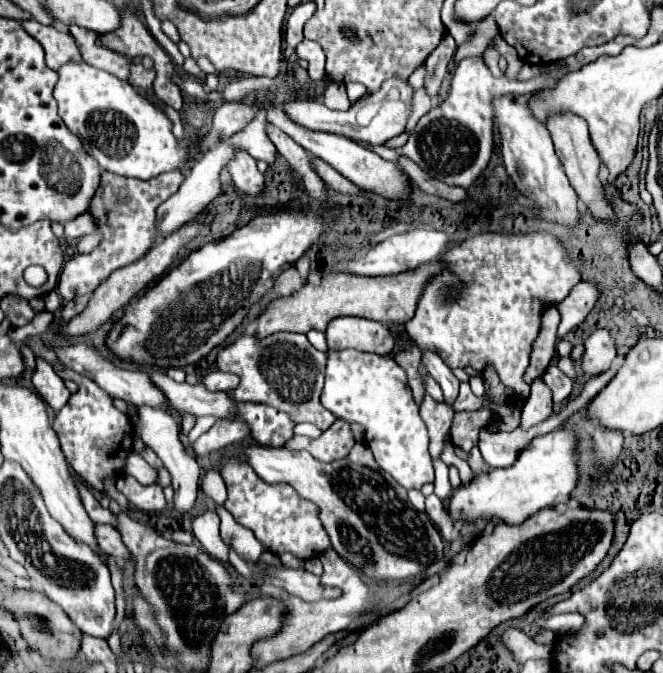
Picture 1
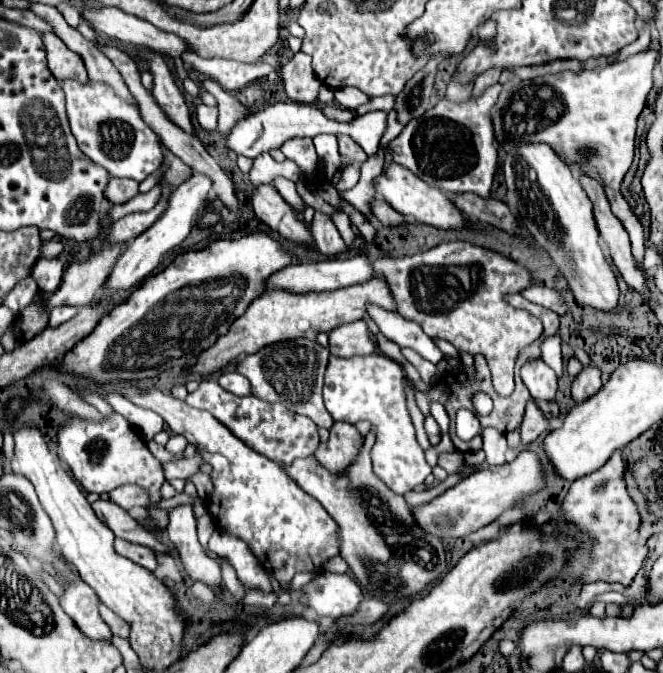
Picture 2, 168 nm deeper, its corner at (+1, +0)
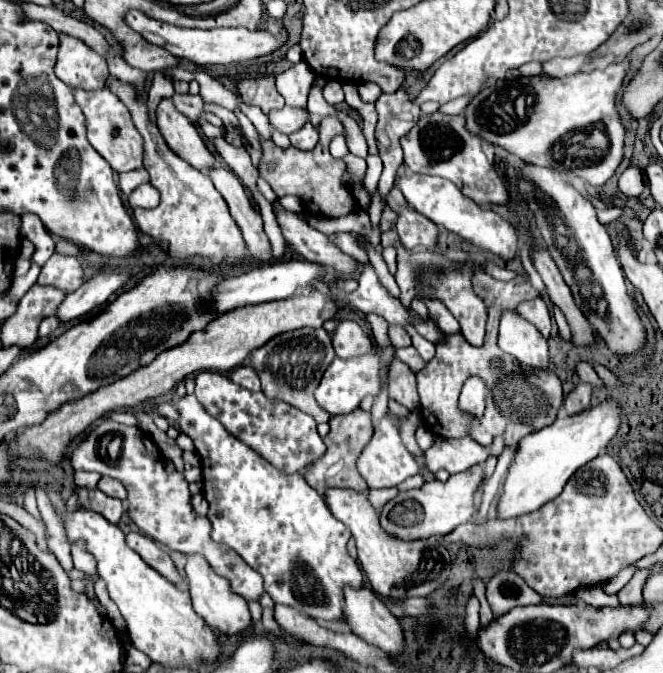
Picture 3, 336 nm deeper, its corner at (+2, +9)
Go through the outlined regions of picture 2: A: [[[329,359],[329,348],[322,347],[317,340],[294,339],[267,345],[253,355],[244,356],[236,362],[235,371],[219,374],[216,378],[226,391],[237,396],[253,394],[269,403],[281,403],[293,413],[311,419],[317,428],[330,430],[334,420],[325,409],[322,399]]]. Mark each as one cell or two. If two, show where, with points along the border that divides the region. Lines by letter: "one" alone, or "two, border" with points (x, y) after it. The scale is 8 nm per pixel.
A: two, border (235, 370), (248, 380), (251, 393)

